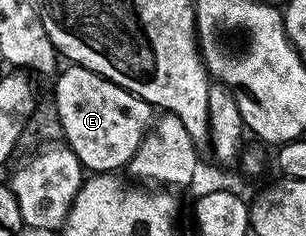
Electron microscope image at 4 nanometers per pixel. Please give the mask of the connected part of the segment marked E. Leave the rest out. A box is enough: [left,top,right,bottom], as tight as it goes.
[53,64,155,173]

